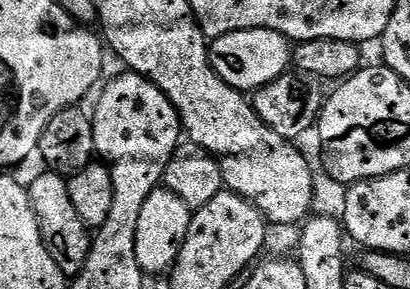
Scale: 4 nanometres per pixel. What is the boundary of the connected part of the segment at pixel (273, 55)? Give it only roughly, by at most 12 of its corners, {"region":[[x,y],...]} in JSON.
{"region":[[269,28],[215,37],[212,69],[251,94],[289,71],[293,45]]}

